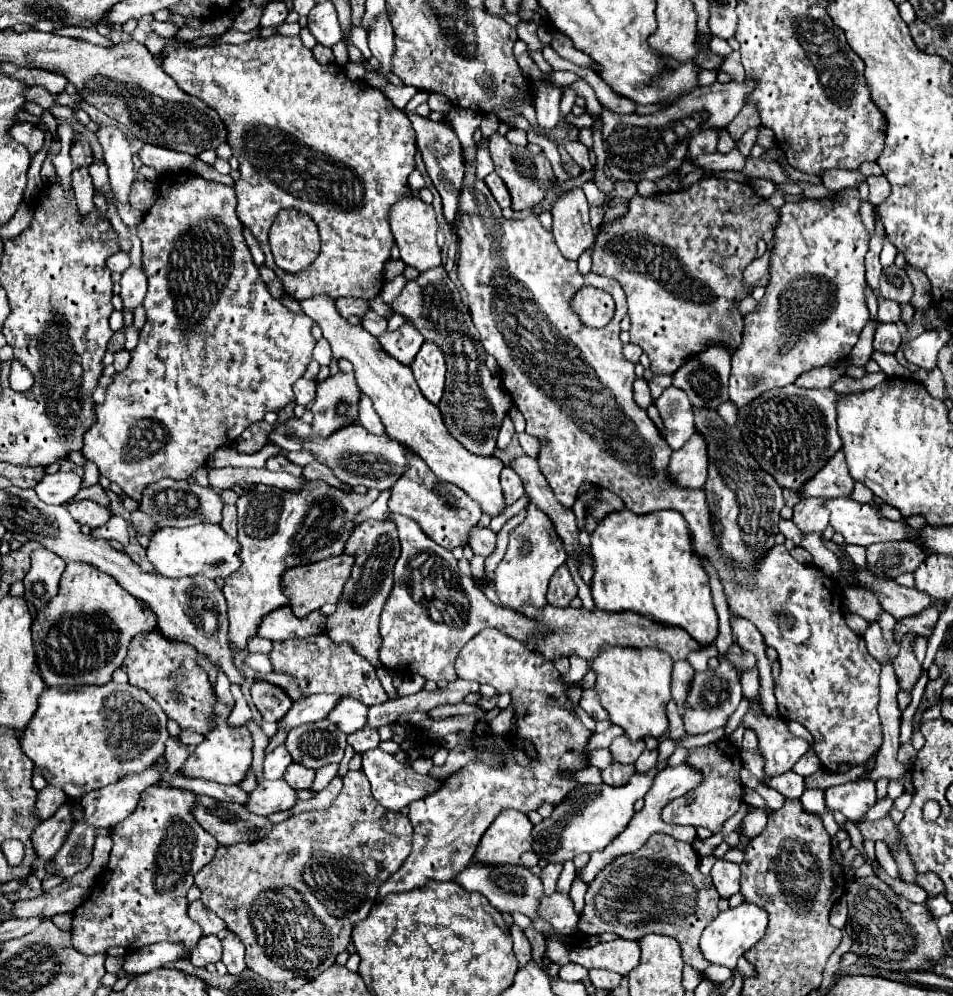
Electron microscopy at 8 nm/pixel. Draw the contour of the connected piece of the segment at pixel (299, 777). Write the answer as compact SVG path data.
M291 764L287 768L287 774L283 774L283 780L289 786L295 786L295 790L307 790L307 788L311 788L313 778L315 778L315 770L303 768L301 764Z

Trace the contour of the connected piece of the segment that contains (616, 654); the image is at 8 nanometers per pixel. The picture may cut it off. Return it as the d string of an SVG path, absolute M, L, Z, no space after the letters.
M607 646L599 658L591 662L591 670L597 674L595 688L609 720L621 726L631 742L647 736L659 740L667 734L669 722L665 706L671 700L671 666L673 660L669 654L663 654L663 650L627 650L619 646Z

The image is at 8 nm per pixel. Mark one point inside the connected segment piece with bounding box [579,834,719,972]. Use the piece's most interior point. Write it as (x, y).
(657, 890)

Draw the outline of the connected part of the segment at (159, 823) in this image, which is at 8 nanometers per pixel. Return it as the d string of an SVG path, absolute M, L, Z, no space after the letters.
M149 786L149 788L141 794L135 812L133 812L127 820L123 820L119 826L113 826L113 834L111 834L111 838L113 838L111 860L109 860L107 868L105 868L103 874L101 874L101 884L103 884L103 888L93 888L93 892L91 892L91 896L85 900L85 904L81 904L79 908L75 908L75 912L73 912L71 946L75 946L75 950L79 950L81 954L91 956L91 954L105 954L111 946L123 946L125 950L137 950L137 948L143 948L143 946L155 944L155 942L179 942L179 944L187 946L187 958L189 958L191 950L195 948L195 944L197 944L199 938L203 936L203 930L201 930L201 926L197 926L197 924L189 918L189 914L187 914L187 906L189 906L189 902L187 902L187 890L193 886L193 876L195 876L205 864L209 864L209 862L213 860L213 854L215 854L215 850L217 850L217 846L219 846L217 840L215 840L211 834L207 834L207 832L199 826L199 822L189 814L189 810L193 808L193 804L195 804L195 794L191 794L191 792L187 792L187 790L177 790L177 788L167 788L167 786Z

